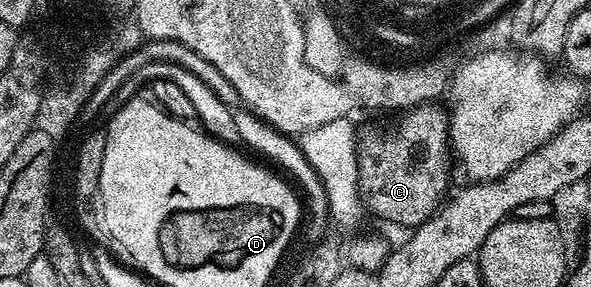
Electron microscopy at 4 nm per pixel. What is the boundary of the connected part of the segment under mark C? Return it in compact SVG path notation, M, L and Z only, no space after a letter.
M428 102L404 111L396 128L367 132L364 136L362 133L357 140L359 194L366 211L406 230L414 230L427 221L448 195L449 116L444 109L442 112L435 107L439 106Z

